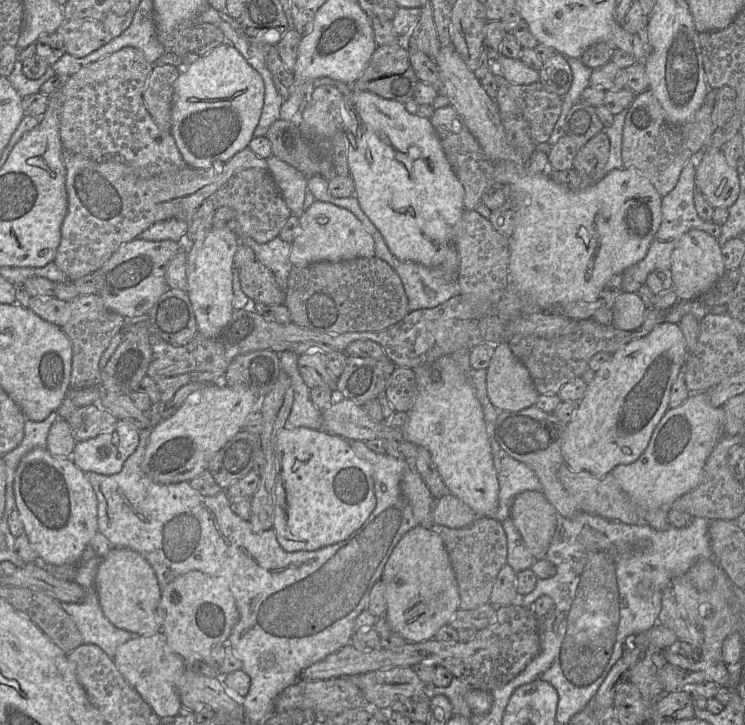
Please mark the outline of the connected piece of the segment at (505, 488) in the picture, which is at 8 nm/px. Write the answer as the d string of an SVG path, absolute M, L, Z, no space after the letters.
M509 455L501 459L498 477L498 506L489 517L502 523L509 517L514 498L523 491L542 491L535 472L526 464Z

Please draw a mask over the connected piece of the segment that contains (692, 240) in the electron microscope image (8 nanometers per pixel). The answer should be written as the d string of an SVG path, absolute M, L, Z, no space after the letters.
M692 229L686 232L671 255L673 290L678 300L699 300L726 273L722 259L722 247L717 239L707 232Z

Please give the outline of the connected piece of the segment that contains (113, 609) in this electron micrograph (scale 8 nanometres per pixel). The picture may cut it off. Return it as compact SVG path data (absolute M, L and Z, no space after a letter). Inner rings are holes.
M113 547L100 561L94 587L104 615L115 627L127 630L135 636L150 636L162 631L158 622L162 590L154 569L138 552Z

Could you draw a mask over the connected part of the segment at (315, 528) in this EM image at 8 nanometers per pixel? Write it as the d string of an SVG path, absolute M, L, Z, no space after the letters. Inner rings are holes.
M298 427L294 429L283 428L277 434L277 474L274 488L274 520L273 529L279 545L286 552L314 551L330 545L337 544L347 540L356 530L369 518L376 506L376 496L374 493L373 467L351 447L351 443L346 439L329 434L322 430L311 429L307 427Z

